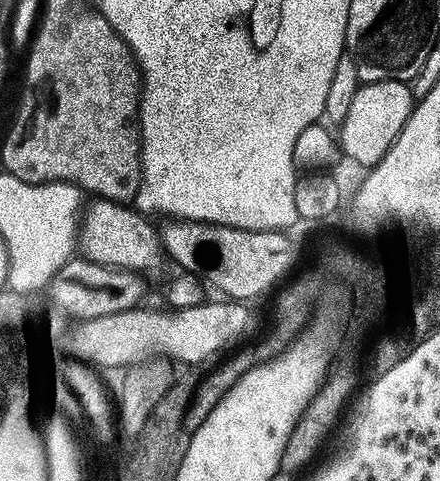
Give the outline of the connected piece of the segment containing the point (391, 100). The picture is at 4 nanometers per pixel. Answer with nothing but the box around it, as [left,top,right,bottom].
[340,79,415,169]

